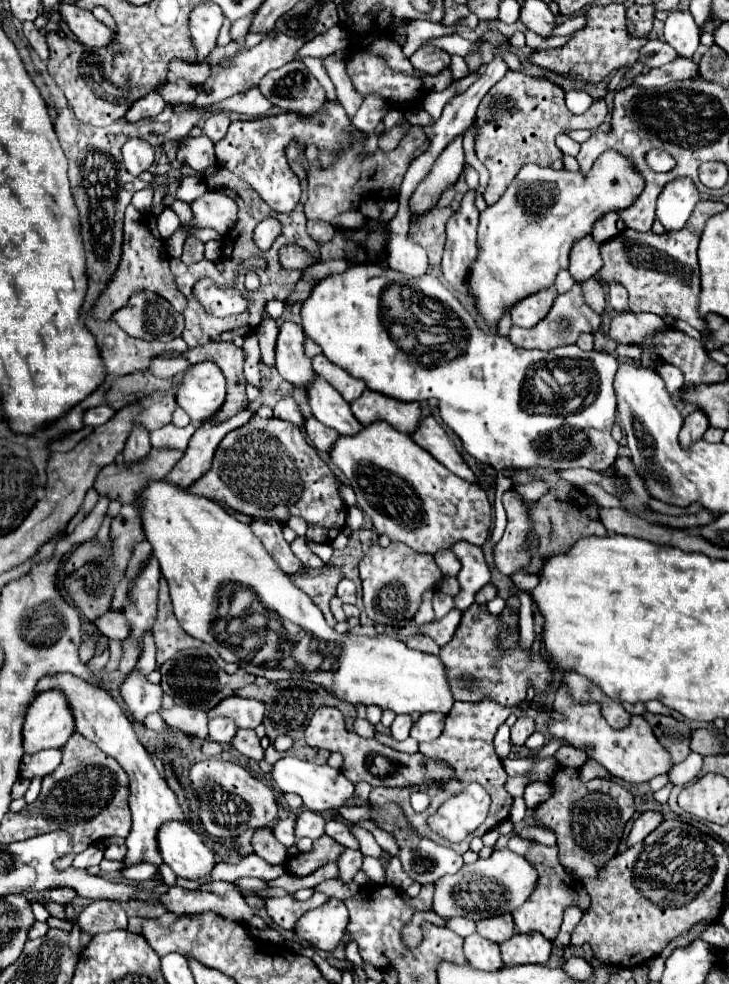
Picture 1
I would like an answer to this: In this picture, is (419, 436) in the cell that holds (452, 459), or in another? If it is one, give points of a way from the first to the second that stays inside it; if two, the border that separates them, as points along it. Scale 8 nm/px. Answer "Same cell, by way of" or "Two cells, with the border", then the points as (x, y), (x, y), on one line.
Same cell, by way of (439, 442)

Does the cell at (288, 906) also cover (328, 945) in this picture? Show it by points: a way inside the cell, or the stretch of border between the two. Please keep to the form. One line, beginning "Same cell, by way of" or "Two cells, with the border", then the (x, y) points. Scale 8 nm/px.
Two cells, with the border (293, 931), (298, 919), (301, 919), (302, 915), (324, 905), (331, 898)

